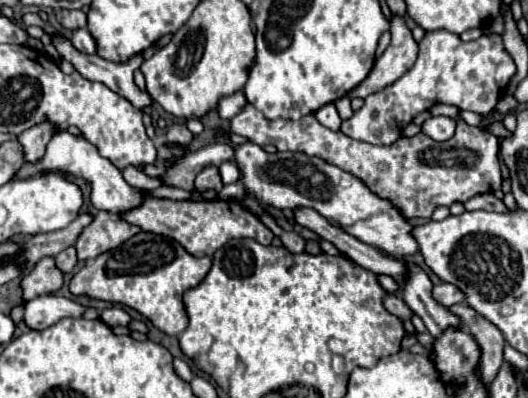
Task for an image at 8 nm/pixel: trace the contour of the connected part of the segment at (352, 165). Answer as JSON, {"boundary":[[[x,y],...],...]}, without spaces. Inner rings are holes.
{"boundary":[[[247,104],[231,120],[231,132],[245,136],[259,146],[273,144],[279,152],[291,150],[323,158],[325,162],[331,162],[355,174],[357,178],[363,178],[363,182],[367,182],[367,186],[371,186],[375,194],[391,198],[391,202],[395,202],[395,206],[399,206],[399,210],[403,210],[407,218],[431,218],[437,206],[467,202],[475,194],[495,192],[501,188],[497,136],[485,132],[481,126],[469,126],[463,120],[457,122],[457,132],[447,142],[435,142],[427,134],[419,132],[413,138],[401,136],[391,146],[373,146],[321,126],[313,114],[305,116],[303,124],[285,118],[269,120],[255,106]]]}

